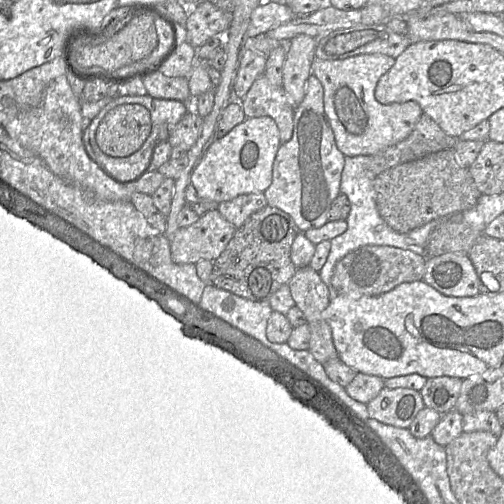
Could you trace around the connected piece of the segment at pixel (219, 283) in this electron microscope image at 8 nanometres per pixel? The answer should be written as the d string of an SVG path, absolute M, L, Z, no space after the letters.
M266 205L237 228L222 254L213 261L211 284L245 299L268 302L297 271L291 259L292 244L299 233L293 219L284 211Z

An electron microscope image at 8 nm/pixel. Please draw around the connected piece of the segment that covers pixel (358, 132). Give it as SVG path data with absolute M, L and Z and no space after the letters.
M363 54L339 60L312 61L312 74L323 86L324 111L333 130L337 148L344 156L371 156L407 138L422 116L423 111L415 101L381 104L375 99L375 88L380 77L395 64L395 58L384 54Z

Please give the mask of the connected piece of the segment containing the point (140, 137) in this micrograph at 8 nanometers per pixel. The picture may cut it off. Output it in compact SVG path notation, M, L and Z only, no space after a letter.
M122 104L112 108L96 131L100 150L111 157L125 157L136 152L152 130L149 111L140 104Z

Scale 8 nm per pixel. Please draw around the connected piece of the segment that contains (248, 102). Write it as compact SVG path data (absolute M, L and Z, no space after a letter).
M262 75L241 101L246 118L269 116L276 122L281 144L292 138L294 107L283 87L273 85Z

